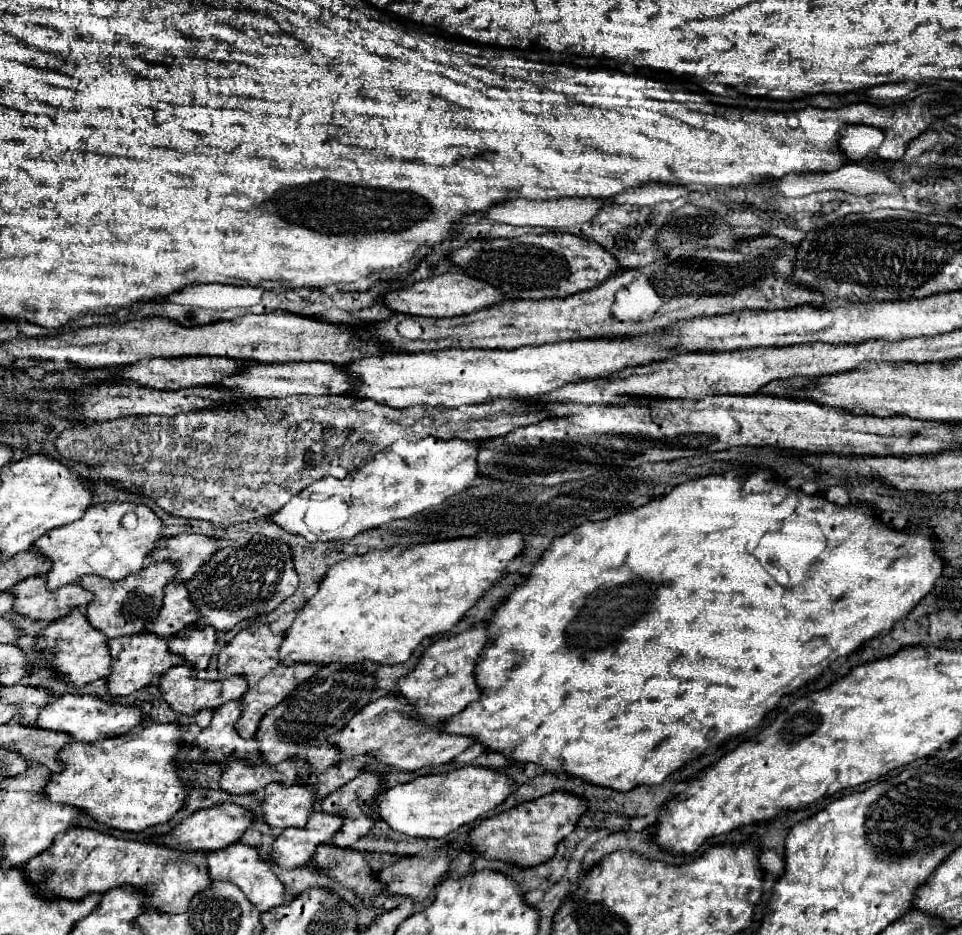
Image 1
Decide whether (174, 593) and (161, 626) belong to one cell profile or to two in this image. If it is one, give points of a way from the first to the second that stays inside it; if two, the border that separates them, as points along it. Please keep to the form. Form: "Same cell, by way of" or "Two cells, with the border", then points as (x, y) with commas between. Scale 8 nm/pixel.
Same cell, by way of (169, 610)

